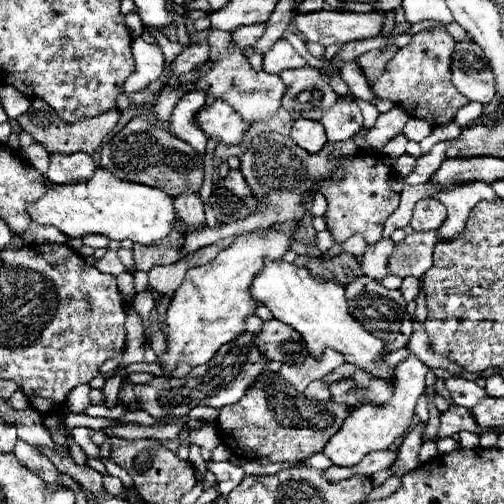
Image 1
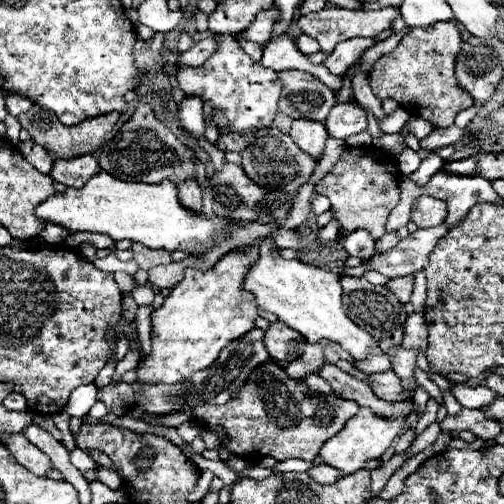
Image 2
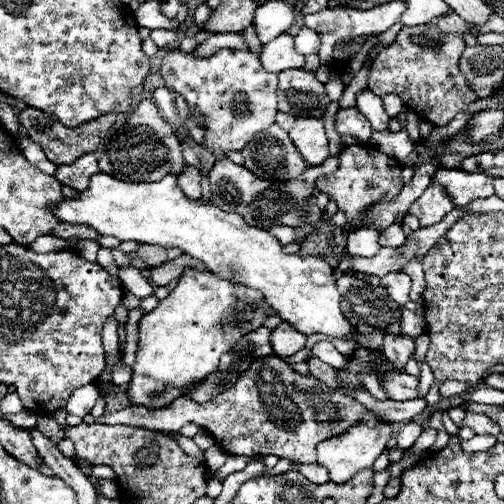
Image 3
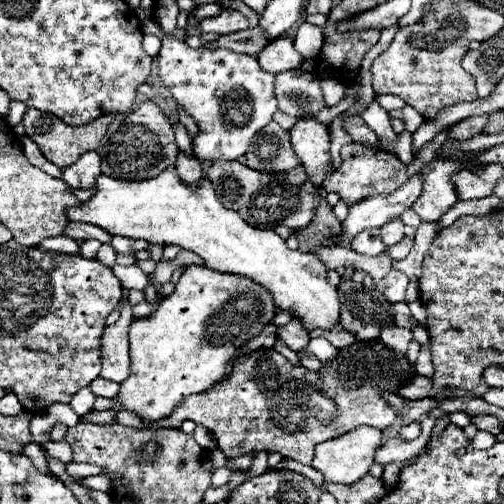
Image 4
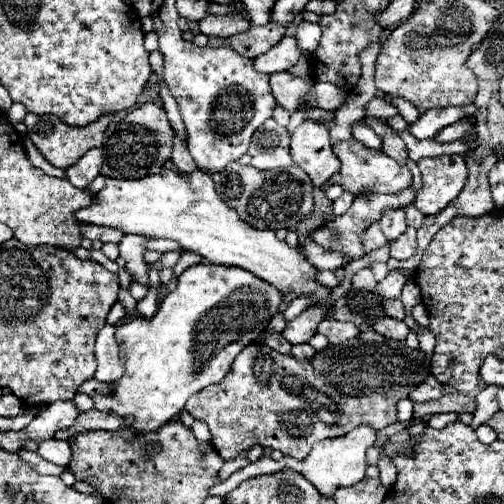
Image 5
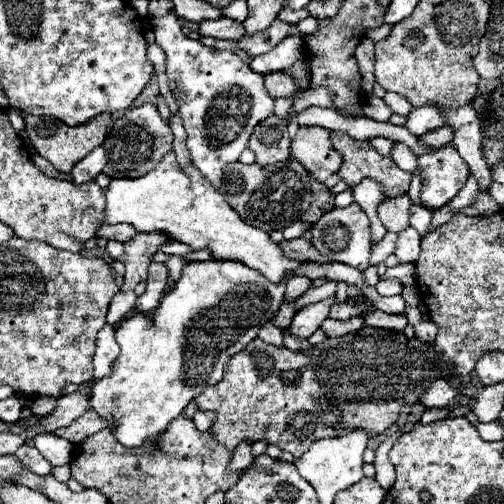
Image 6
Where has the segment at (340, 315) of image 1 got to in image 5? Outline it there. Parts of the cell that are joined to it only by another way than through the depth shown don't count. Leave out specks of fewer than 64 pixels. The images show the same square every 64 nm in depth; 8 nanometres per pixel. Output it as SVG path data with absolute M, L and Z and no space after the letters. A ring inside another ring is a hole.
M168 160L158 174L150 174L142 180L116 180L106 178L106 186L98 192L98 204L92 204L84 210L76 212L76 218L80 222L98 224L98 226L112 226L112 228L124 228L128 234L142 234L150 238L168 238L178 242L184 250L192 250L204 256L210 264L232 264L250 270L252 274L260 276L262 280L270 282L284 294L290 292L292 298L300 294L312 294L312 304L322 304L322 300L328 298L330 290L326 286L320 286L316 282L318 270L304 258L296 248L290 248L286 242L278 240L272 230L256 230L244 220L238 218L236 210L232 210L214 190L214 182L208 174L202 174L200 170L194 170L190 174L178 174L172 166L172 160Z

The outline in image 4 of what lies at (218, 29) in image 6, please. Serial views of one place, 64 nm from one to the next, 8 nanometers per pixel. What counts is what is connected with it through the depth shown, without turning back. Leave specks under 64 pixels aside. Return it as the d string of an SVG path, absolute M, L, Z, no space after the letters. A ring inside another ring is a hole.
M224 10L224 12L220 12L214 18L204 18L200 22L200 28L206 34L212 32L212 34L224 36L224 34L230 34L230 32L246 30L248 28L248 20L240 12L236 12L236 10Z

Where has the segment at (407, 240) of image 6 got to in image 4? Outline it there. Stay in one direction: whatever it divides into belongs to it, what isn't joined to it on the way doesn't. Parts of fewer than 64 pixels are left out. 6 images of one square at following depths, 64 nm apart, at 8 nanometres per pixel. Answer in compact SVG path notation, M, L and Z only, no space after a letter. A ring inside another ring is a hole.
M406 226L406 234L404 234L402 242L398 242L398 244L386 248L388 256L392 256L394 260L402 260L402 258L406 258L406 256L410 254L410 250L412 250L412 244L414 244L414 232L416 232L414 228Z

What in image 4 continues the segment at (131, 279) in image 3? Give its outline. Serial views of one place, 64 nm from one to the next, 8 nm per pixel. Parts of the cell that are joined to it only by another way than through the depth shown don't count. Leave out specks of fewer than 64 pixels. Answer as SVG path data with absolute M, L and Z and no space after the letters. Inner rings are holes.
M134 264L134 266L114 266L112 272L120 278L124 288L136 288L136 290L144 290L148 284L148 276Z

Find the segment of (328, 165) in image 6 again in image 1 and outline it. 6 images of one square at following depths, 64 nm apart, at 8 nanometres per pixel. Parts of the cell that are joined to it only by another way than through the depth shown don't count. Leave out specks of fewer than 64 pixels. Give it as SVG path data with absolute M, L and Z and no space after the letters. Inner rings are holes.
M296 120L292 124L292 132L290 132L290 138L300 146L304 148L306 152L320 152L322 146L326 144L326 132L324 132L324 126L320 126L320 122L314 122L314 120Z

